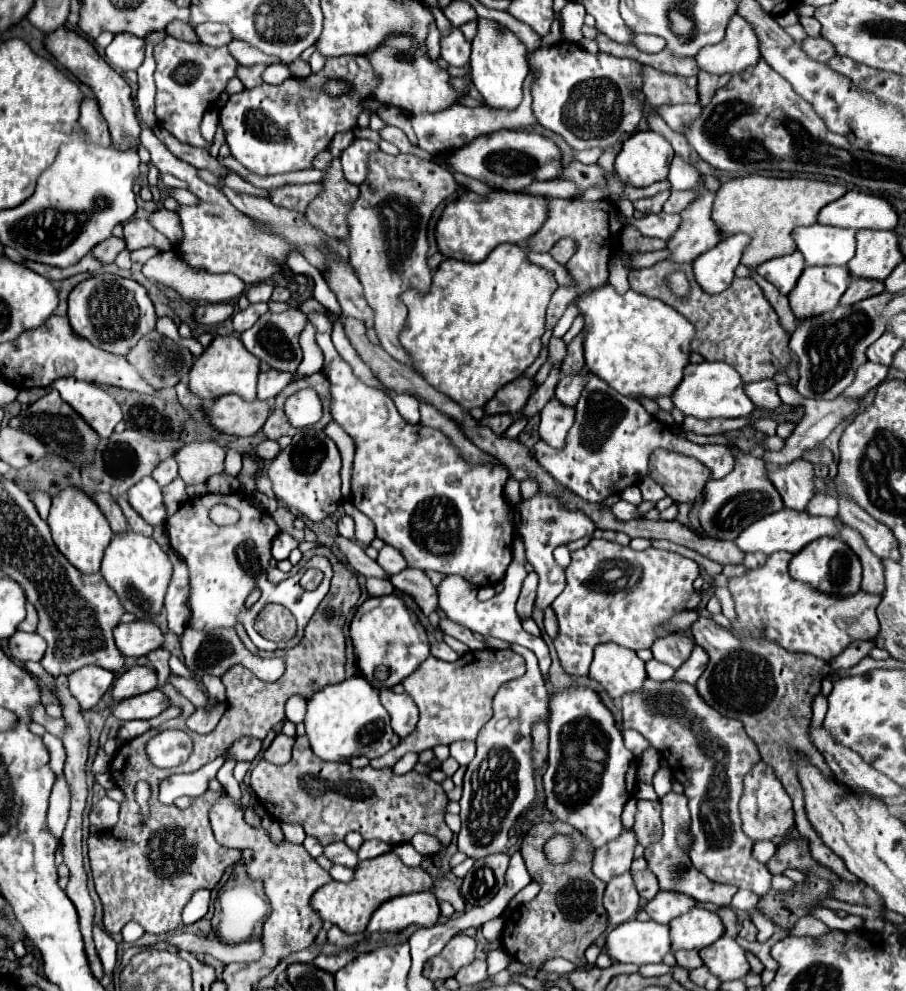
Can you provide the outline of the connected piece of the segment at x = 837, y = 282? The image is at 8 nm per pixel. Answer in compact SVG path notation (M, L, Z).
M806 267L788 295L796 321L836 309L848 287L848 279L846 267Z

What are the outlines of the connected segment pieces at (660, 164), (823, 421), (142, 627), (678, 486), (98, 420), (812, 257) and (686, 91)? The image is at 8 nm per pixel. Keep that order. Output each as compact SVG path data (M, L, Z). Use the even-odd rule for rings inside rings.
M638 131L628 137L616 155L614 171L624 185L648 187L668 177L672 145L654 131Z
M778 385L778 395L780 395L780 399L784 404L787 403L787 399L791 399L791 403L802 403L802 405L804 405L804 417L802 417L800 423L796 425L794 433L786 439L786 447L784 447L782 451L778 451L778 453L766 451L766 453L764 453L764 459L766 459L768 463L772 463L772 465L792 463L794 459L800 459L800 457L802 457L802 451L812 449L812 447L816 447L818 443L822 443L844 419L848 419L850 415L854 415L856 409L860 407L860 399L848 399L848 397L844 397L844 395L836 397L836 399L832 399L832 401L824 401L824 399L804 399L804 397L802 397L795 388L790 387L790 385Z
M120 623L114 627L114 641L122 655L144 657L150 651L162 647L164 635L154 623Z
M658 449L650 459L650 473L676 503L694 503L704 495L704 487L712 473L692 457Z
M62 377L52 383L52 389L56 389L62 395L62 399L76 413L80 413L82 419L100 437L112 435L116 423L122 419L122 411L116 399L94 383L78 381L74 377Z
M826 225L796 227L792 231L796 249L804 255L806 265L846 265L856 251L854 235L856 235L856 231L848 231L848 229L840 229L840 227L826 227Z
M642 65L642 93L650 107L662 103L698 103L696 77L682 77Z

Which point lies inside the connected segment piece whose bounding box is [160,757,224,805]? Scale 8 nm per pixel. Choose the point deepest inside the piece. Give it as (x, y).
(192, 784)

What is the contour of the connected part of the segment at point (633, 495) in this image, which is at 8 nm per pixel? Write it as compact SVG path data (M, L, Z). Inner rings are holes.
M638 485L626 487L626 489L620 493L620 497L622 497L624 501L628 501L628 503L634 503L634 505L640 505L640 503L642 503L642 493L640 493Z

